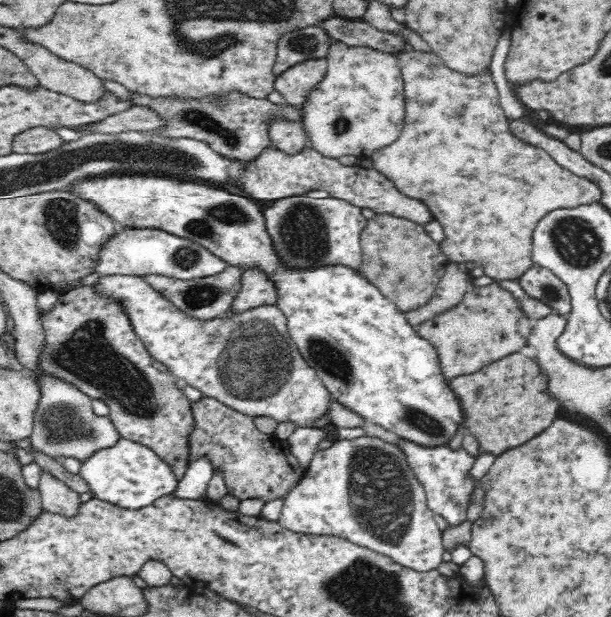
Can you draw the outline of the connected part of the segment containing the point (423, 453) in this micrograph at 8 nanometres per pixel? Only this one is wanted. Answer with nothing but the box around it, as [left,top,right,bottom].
[399,441,475,525]

